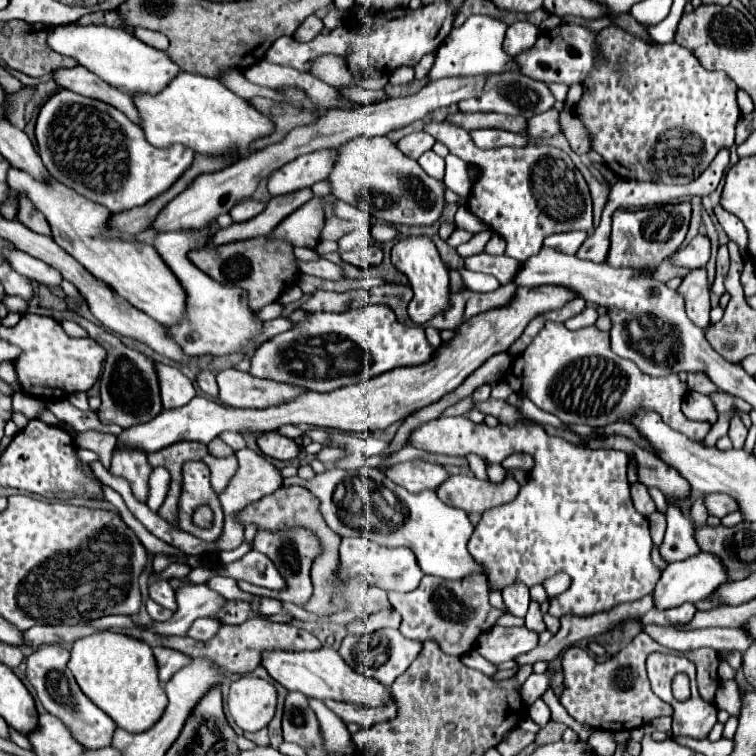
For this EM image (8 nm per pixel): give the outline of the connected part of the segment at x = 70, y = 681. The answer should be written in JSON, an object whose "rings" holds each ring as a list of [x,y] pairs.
{"rings":[[[55,644],[41,646],[27,658],[27,680],[35,688],[45,710],[49,714],[61,718],[79,744],[83,744],[85,748],[91,748],[91,750],[105,748],[111,744],[111,736],[113,736],[113,730],[117,728],[117,724],[103,710],[99,710],[87,696],[83,696],[71,670],[67,668],[67,660],[69,660],[69,650],[55,646]]]}

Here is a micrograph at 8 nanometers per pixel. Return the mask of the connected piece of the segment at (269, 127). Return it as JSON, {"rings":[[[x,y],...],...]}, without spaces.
{"rings":[[[179,72],[171,84],[155,94],[137,94],[133,96],[135,106],[143,118],[143,132],[147,140],[157,148],[169,148],[173,144],[183,144],[191,148],[195,154],[217,156],[217,158],[237,158],[243,160],[255,154],[253,142],[275,132],[275,124],[269,116],[251,106],[245,98],[239,98],[231,90],[227,90],[215,78],[207,78],[201,74]]]}

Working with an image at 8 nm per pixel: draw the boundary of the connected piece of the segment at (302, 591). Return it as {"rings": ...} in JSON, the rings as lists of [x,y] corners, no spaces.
{"rings":[[[299,528],[299,530],[283,530],[283,532],[257,532],[253,548],[263,552],[275,564],[275,568],[283,576],[287,588],[269,590],[269,588],[261,588],[261,586],[253,586],[253,584],[239,584],[239,588],[245,590],[245,592],[251,592],[251,594],[279,598],[283,602],[291,602],[291,604],[297,604],[297,606],[307,604],[309,598],[311,598],[311,576],[309,576],[309,570],[311,570],[313,560],[321,552],[321,546],[319,546],[319,540],[315,538],[315,534],[311,534],[309,530],[303,530],[303,528]]]}

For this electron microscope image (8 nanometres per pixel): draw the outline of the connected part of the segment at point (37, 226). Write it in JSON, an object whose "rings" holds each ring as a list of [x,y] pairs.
{"rings":[[[27,196],[19,198],[19,222],[23,222],[29,230],[33,230],[37,234],[51,236],[51,228],[47,224],[45,216],[27,200]]]}

